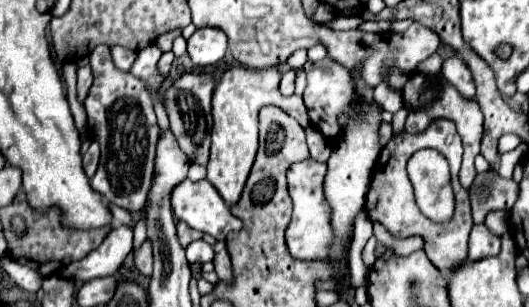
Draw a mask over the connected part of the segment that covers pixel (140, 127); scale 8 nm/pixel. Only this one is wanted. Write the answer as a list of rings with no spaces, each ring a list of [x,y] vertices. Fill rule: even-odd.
[[[99,45],[92,51],[89,64],[94,73],[94,83],[88,97],[84,99],[84,107],[88,113],[92,139],[98,141],[102,149],[100,163],[106,163],[104,167],[98,167],[90,185],[106,201],[112,201],[128,211],[140,211],[150,191],[158,143],[158,125],[152,105],[152,93],[148,93],[142,79],[136,79],[130,73],[118,71],[114,67],[110,59],[110,48],[106,45]],[[110,161],[116,161],[116,171],[108,167]]]

